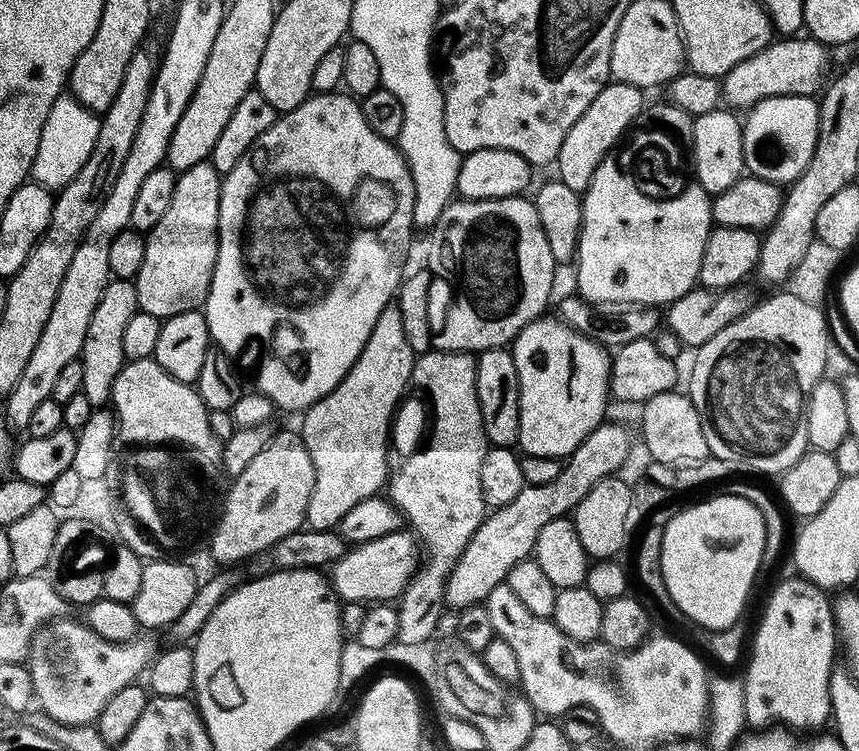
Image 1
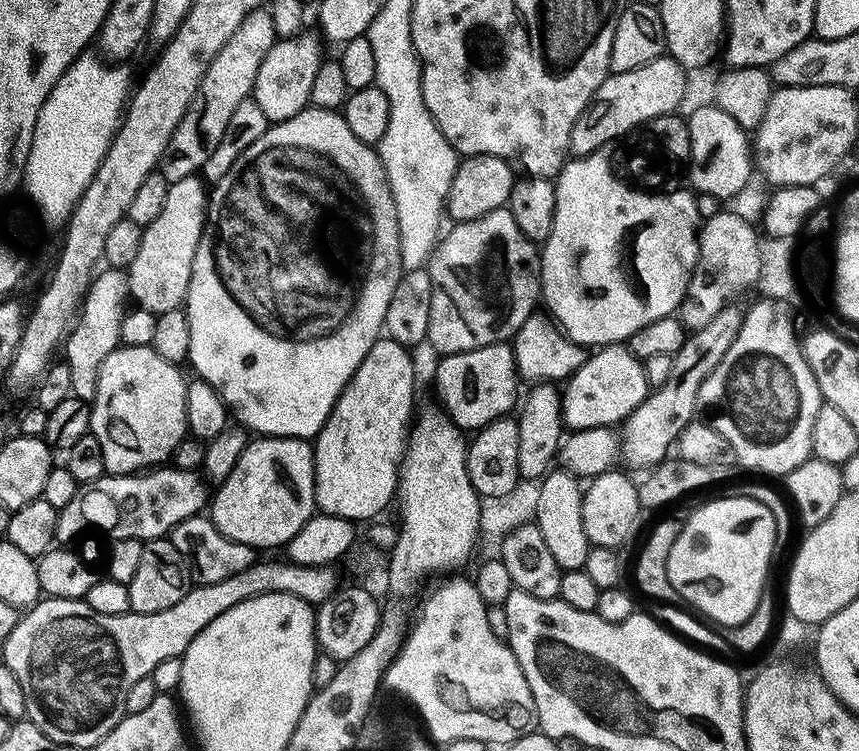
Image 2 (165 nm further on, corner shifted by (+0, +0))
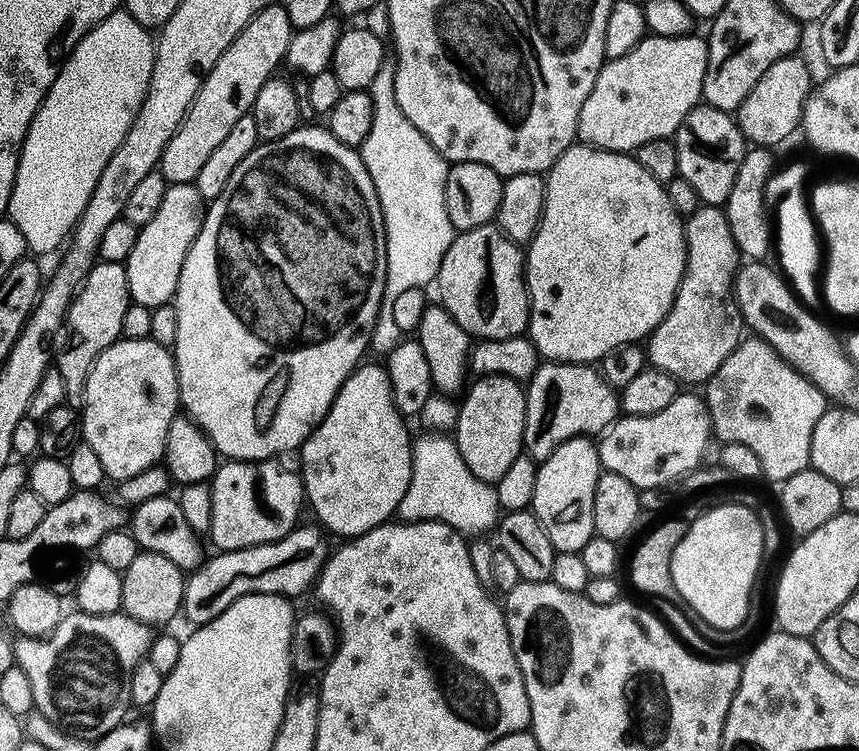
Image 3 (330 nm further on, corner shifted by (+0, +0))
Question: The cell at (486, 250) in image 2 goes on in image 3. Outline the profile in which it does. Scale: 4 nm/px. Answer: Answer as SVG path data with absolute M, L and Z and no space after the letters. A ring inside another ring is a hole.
M491 223L474 229L466 229L453 235L452 245L442 258L442 266L434 281L434 288L440 291L438 302L466 330L469 336L480 340L497 340L511 336L525 335L528 327L528 282L526 279L526 256L521 245L516 244L499 227Z

